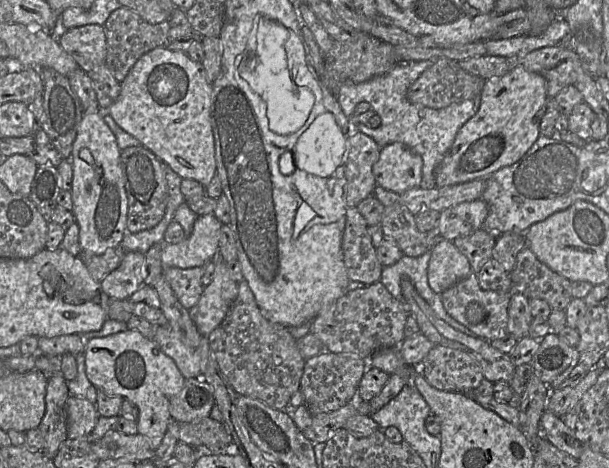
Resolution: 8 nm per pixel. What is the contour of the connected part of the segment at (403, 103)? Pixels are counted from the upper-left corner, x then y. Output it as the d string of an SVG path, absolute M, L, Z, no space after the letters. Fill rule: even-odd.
M429 59L398 63L385 74L360 83L344 82L337 89L338 101L349 119L355 115L357 104L363 101L369 102L372 109L381 117L382 122L378 128L358 124L359 130L373 138L380 148L394 142L401 142L421 156L423 161L421 187L428 189L436 186L436 169L452 147L459 129L477 112L473 100L464 100L440 109L414 104L408 100L407 90L410 85L425 70L433 66L435 61L436 59Z

